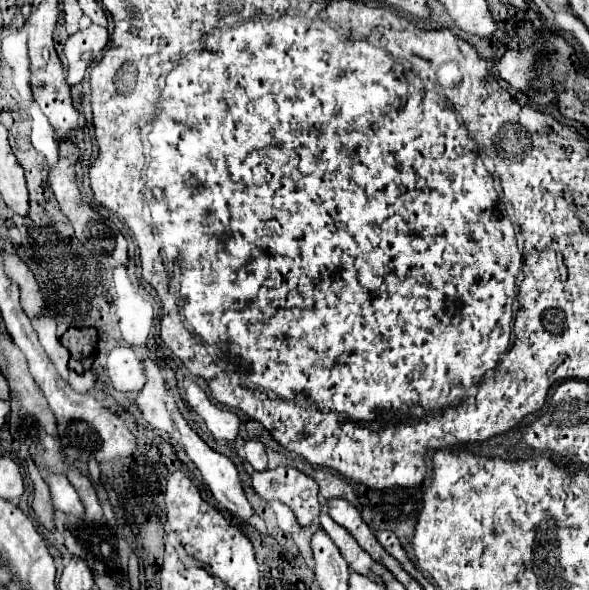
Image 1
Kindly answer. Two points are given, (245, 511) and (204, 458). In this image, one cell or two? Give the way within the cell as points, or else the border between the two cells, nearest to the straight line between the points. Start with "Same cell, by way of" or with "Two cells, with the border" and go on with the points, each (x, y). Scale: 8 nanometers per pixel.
Same cell, by way of (224, 483)

